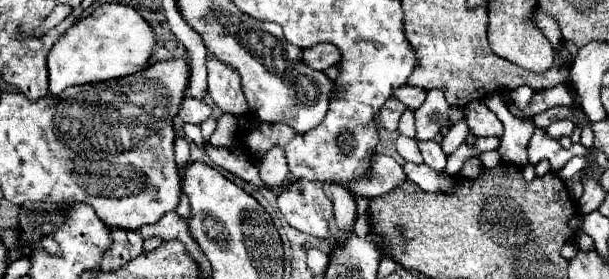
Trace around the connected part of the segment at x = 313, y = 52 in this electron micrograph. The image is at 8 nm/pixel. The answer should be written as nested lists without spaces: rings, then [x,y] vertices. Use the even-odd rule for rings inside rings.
[[[321,42],[321,44],[315,44],[313,48],[307,48],[303,52],[303,58],[311,68],[327,70],[329,66],[333,66],[341,60],[341,52],[337,46],[329,44],[329,42]]]

